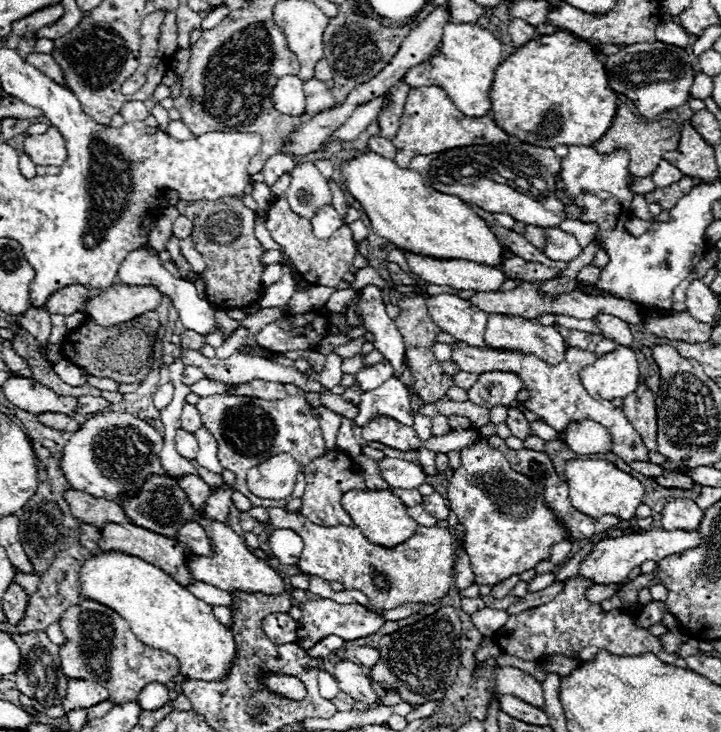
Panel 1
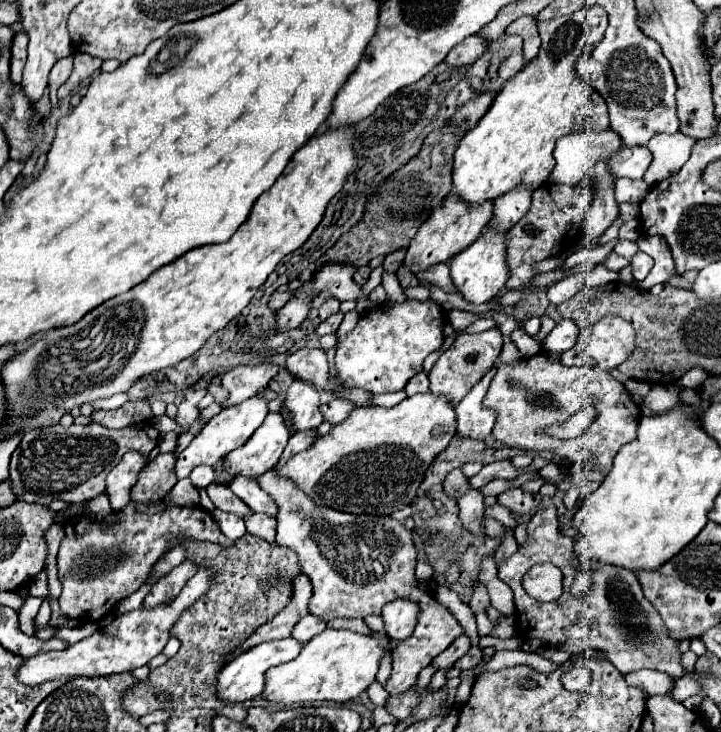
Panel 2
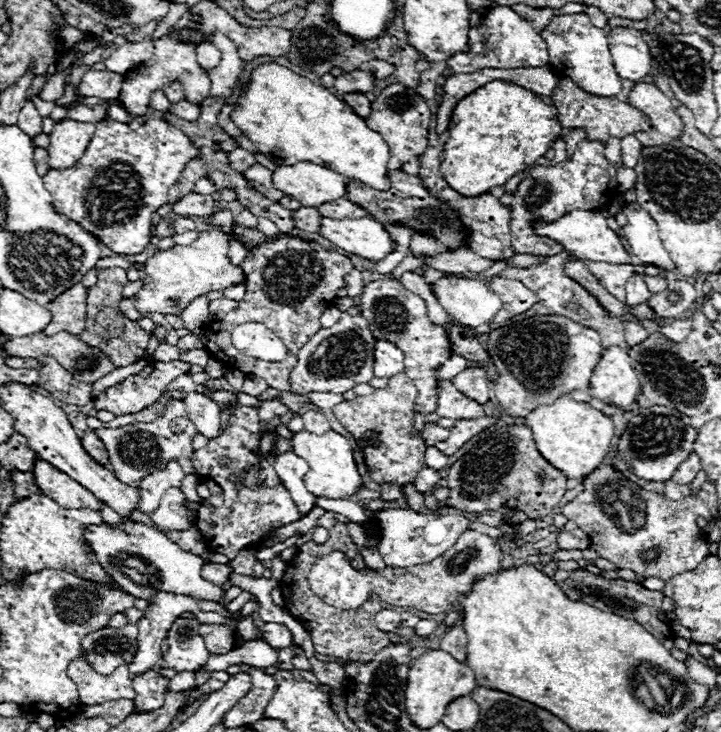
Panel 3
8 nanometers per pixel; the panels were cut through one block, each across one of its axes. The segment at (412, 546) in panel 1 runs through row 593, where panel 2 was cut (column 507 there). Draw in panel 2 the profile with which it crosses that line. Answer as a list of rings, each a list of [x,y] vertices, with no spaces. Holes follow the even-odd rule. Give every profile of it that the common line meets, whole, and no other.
[[[606,316],[594,324],[586,344],[586,354],[594,358],[594,366],[590,368],[566,368],[546,352],[522,356],[512,364],[498,364],[482,404],[496,412],[492,438],[498,444],[526,452],[546,450],[566,464],[584,462],[606,476],[620,446],[636,438],[636,426],[642,416],[638,404],[630,398],[630,392],[612,376],[612,370],[634,350],[634,328],[624,318]],[[586,406],[596,408],[596,420],[584,434],[572,440],[560,440],[546,434],[546,428],[564,424],[572,414]]]

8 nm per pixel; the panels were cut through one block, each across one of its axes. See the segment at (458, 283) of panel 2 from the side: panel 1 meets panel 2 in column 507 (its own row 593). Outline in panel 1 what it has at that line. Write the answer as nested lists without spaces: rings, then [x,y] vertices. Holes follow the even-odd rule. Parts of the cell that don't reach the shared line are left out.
[[[200,516],[198,520],[206,528],[206,534],[212,540],[214,554],[212,556],[196,556],[192,552],[188,554],[188,558],[190,558],[188,566],[190,566],[190,572],[194,574],[196,580],[212,584],[212,586],[216,586],[220,590],[226,590],[226,592],[262,592],[262,594],[274,594],[274,596],[286,592],[284,578],[274,568],[270,568],[264,560],[256,558],[248,550],[244,538],[240,538],[236,532],[232,532],[222,522],[210,520],[206,516]]]

